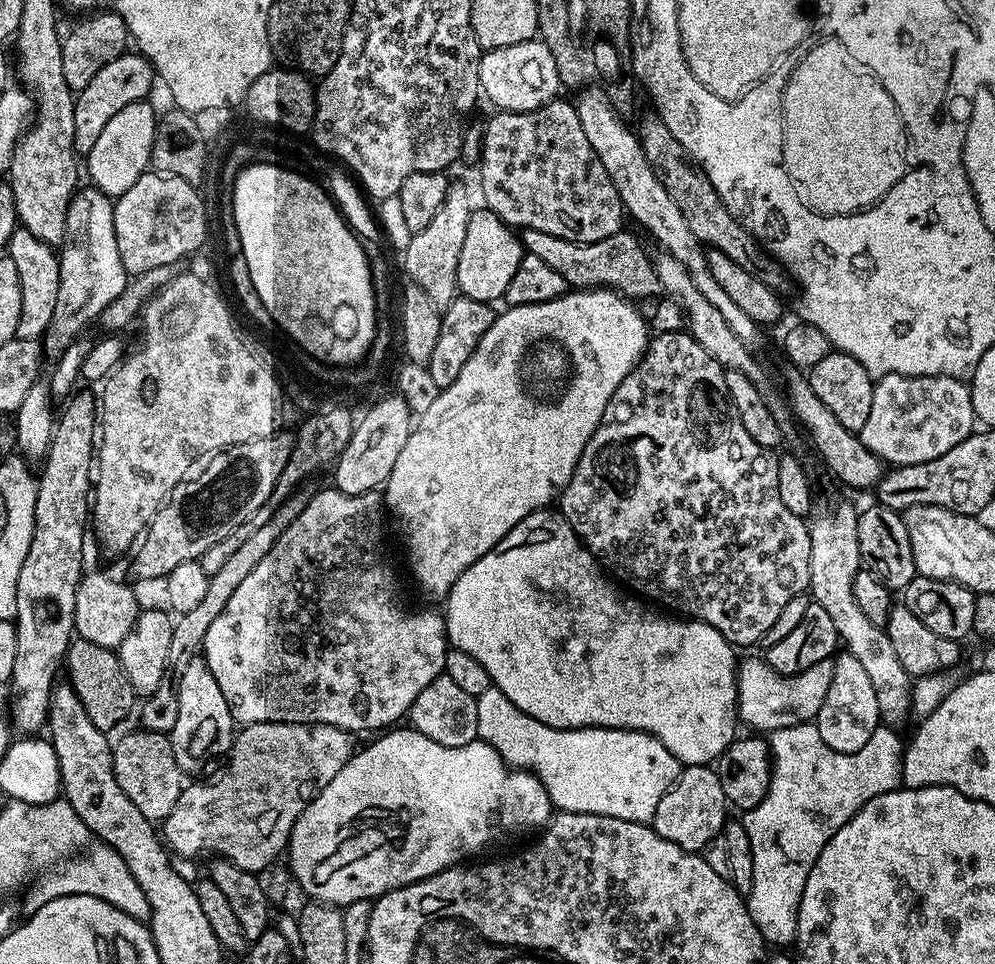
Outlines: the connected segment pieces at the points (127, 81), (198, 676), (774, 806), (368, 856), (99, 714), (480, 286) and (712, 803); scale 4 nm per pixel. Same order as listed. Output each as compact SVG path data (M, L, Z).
M136 50L125 51L124 55L114 58L114 62L106 62L94 79L81 92L75 93L74 106L74 146L77 153L86 154L94 150L94 142L98 142L98 134L122 110L122 106L130 106L139 100L147 101L152 92L152 83L157 83L156 69L147 56Z
M203 655L193 658L178 682L178 718L174 721L170 739L174 759L184 774L200 772L207 760L215 756L227 757L232 750L234 721L230 706L226 698L222 698L222 690L218 682L214 682L214 674L210 674Z
M815 723L799 724L783 728L767 737L772 753L772 777L766 790L766 798L758 806L747 809L742 823L750 838L750 854L754 854L754 886L746 898L750 918L764 935L768 946L792 946L798 930L798 906L802 902L802 890L806 890L806 878L818 854L834 838L840 828L840 756L832 756L830 746L822 742Z
M411 726L395 727L393 730L385 731L377 735L373 744L368 744L364 749L357 751L338 774L334 774L330 786L322 790L306 806L306 810L298 818L298 822L292 827L292 836L288 839L286 849L286 863L292 869L294 878L302 886L305 897L321 904L334 904L346 906L350 902L359 900L375 901L377 896L384 896L390 890L401 888L407 884L413 884L419 880L430 878L442 870L453 867L465 858L476 858L483 848L488 848L491 844L496 844L506 834L516 834L518 832L532 832L543 829L554 815L554 805L548 796L546 786L540 781L532 771L523 771L518 768L509 767L505 764L498 750L490 746L485 740L475 739L466 746L451 748L450 746L438 746L426 734L417 732Z
M79 638L73 639L68 646L68 654L64 657L63 667L68 670L67 683L72 685L74 694L78 694L78 702L86 708L90 722L98 726L98 730L111 733L124 720L124 715L132 708L134 693L126 678L126 670L122 670L119 655L113 649L94 646Z
M487 210L473 211L470 226L466 226L466 239L462 242L462 255L458 258L456 286L461 296L475 300L499 301L518 270L518 262L526 255L519 235L502 218Z
M690 764L681 771L680 779L668 789L662 802L658 802L658 810L650 824L658 835L666 838L666 842L674 842L674 846L682 846L682 850L700 854L715 836L717 839L723 833L727 812L730 812L730 805L722 794L722 782L718 782L715 767Z

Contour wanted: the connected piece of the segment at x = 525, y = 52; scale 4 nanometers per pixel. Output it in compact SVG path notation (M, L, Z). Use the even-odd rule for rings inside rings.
M537 38L518 42L518 46L502 46L498 50L484 52L480 57L478 66L478 78L480 79L480 90L483 99L489 100L496 110L506 112L529 112L546 102L557 99L559 88L562 88L562 77L558 66L554 62L554 54L546 47L543 40Z

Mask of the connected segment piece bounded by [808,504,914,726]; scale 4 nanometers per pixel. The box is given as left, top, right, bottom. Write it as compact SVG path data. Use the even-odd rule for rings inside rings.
M840 504L837 508L832 508L829 512L822 513L821 516L815 516L811 517L808 530L810 534L810 582L808 586L811 599L818 606L822 606L822 610L826 610L826 614L830 614L830 619L834 621L834 630L839 643L843 645L850 655L858 658L858 663L862 665L862 670L866 670L866 675L870 677L870 682L874 685L874 695L878 697L878 710L880 711L881 721L885 725L899 726L898 724L902 723L904 719L909 719L912 710L912 686L914 680L906 670L902 670L902 662L898 662L898 654L890 642L887 631L874 626L874 622L870 622L870 618L866 618L866 614L862 614L862 610L858 607L858 602L854 602L854 578L862 570L860 551L858 550L857 509L852 509L848 504Z

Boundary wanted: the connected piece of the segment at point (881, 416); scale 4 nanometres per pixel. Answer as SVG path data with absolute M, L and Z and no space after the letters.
M886 374L873 383L874 402L870 402L870 414L866 426L859 432L860 441L878 459L888 466L930 462L938 454L946 454L953 446L958 446L974 431L974 413L972 410L972 389L964 380L955 380L949 376L903 376Z

